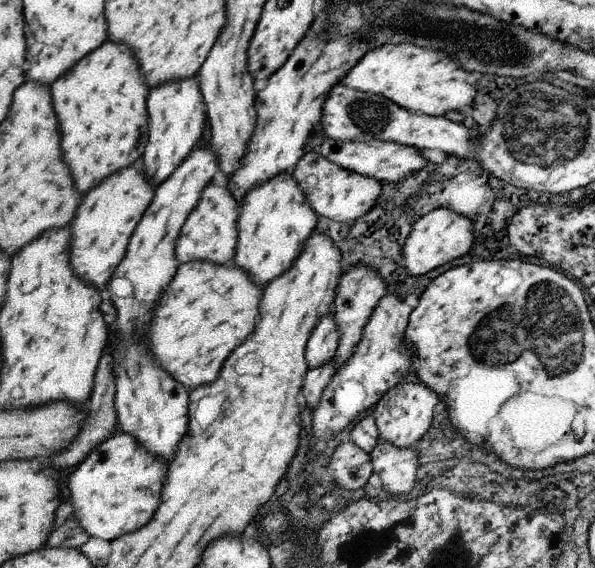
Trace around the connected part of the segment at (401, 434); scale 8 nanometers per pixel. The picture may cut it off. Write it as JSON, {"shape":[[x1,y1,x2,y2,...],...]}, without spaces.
{"shape":[[408,380,404,384,390,388,376,402,376,408,372,410,372,418,376,420,380,442,390,442,400,450,412,448,412,444,416,444,430,430,430,424,434,420,434,406,438,400,440,398,434,390,430,390,428,386,422,386,414,380]]}

